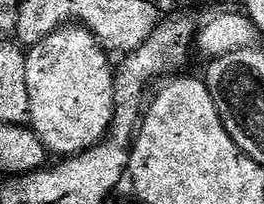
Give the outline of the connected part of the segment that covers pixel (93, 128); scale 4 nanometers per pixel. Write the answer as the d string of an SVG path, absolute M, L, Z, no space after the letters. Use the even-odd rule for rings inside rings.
M71 23L48 39L29 46L28 71L29 128L40 139L47 154L59 153L69 159L105 142L114 118L114 70L107 53L89 29Z

